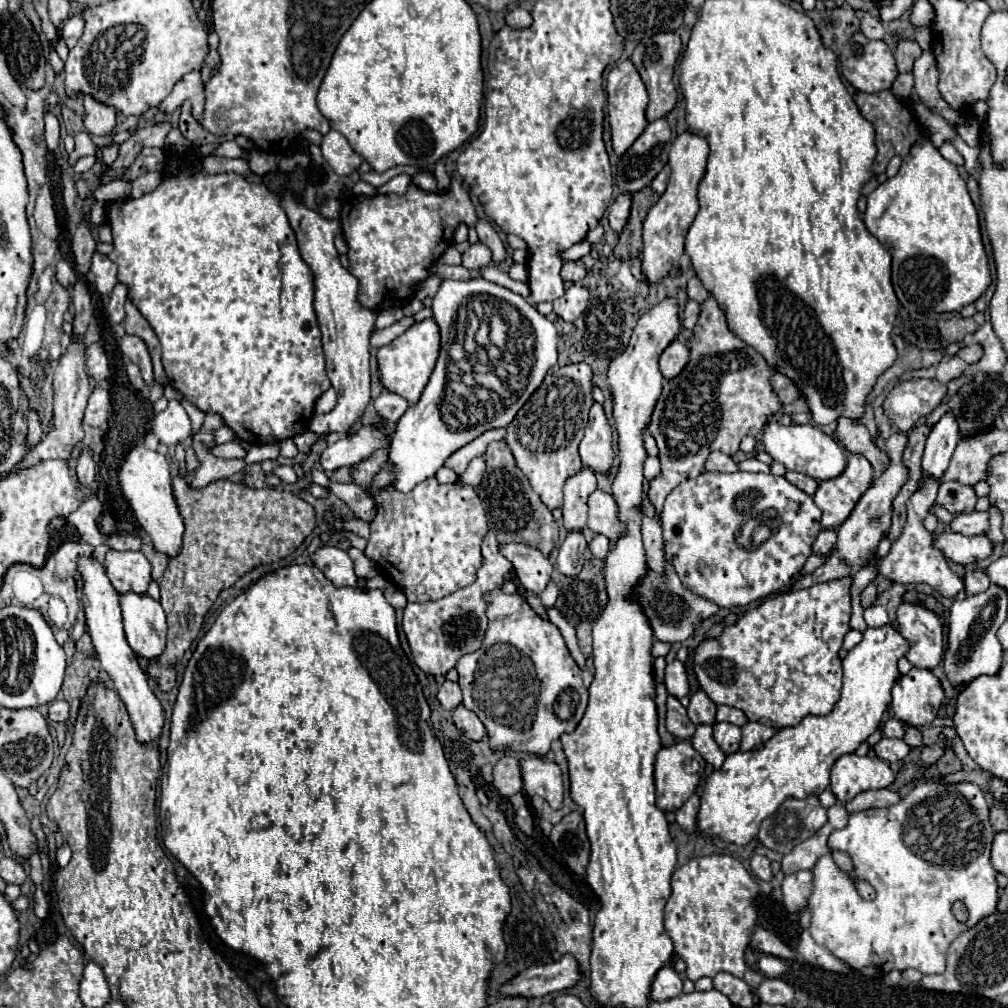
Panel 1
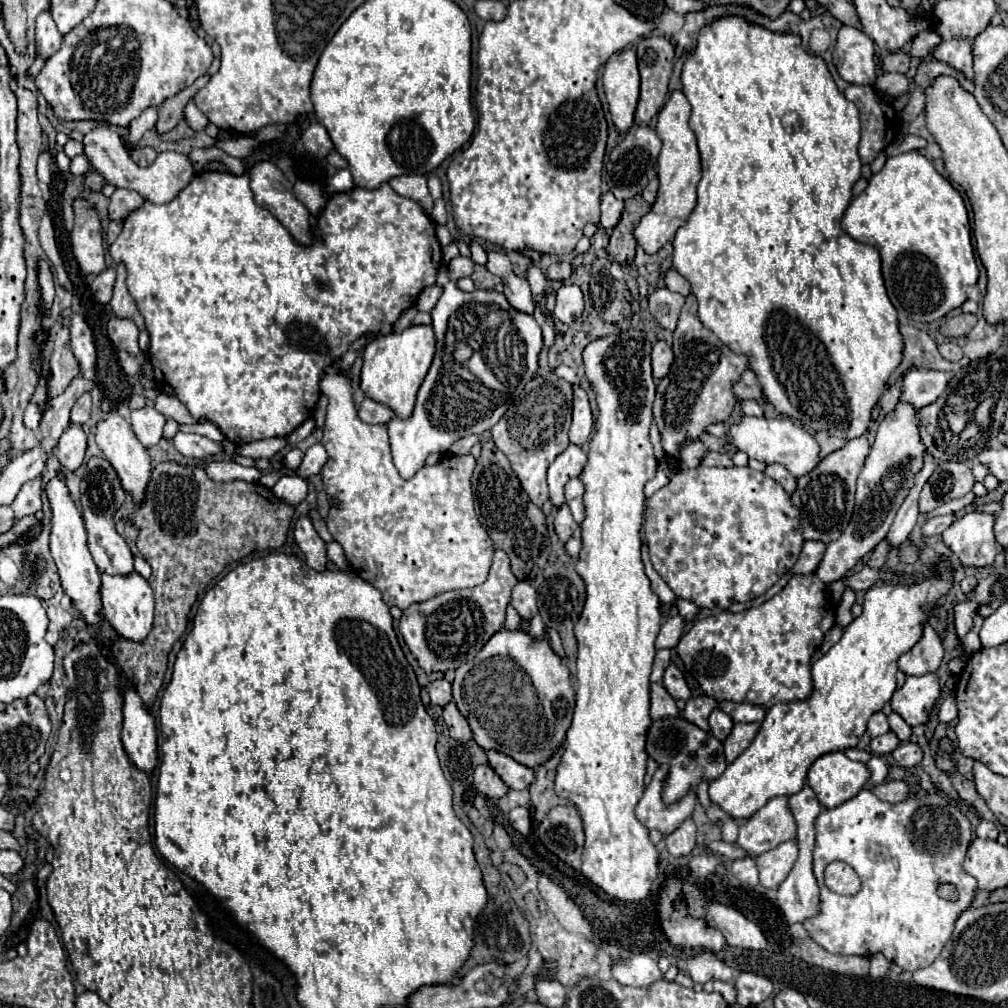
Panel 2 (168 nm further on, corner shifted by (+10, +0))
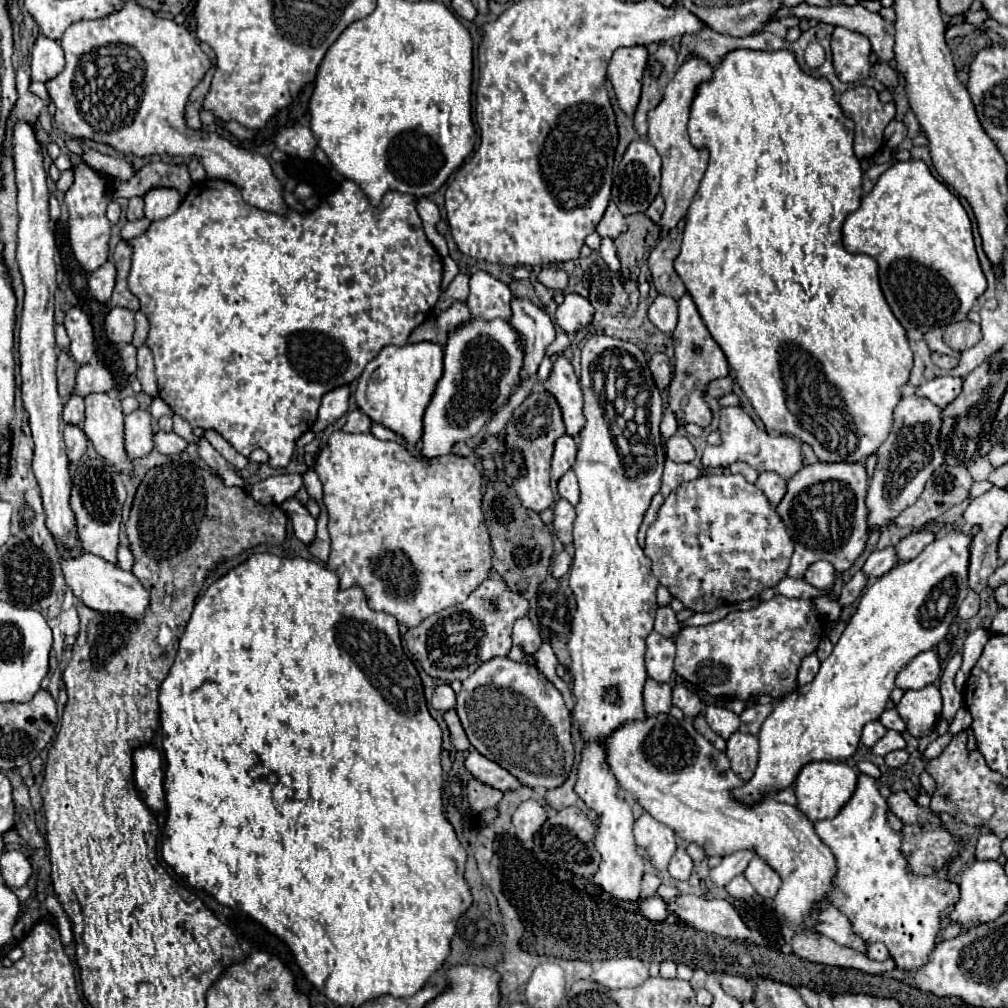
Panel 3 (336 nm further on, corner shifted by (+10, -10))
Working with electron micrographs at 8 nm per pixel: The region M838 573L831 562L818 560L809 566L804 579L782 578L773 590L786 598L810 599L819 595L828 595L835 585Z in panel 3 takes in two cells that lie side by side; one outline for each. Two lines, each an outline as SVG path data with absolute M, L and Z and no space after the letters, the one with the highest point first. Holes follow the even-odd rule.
M818 560L818 562L809 566L809 569L805 572L804 580L814 588L830 592L835 585L838 573L831 562Z
M791 577L782 578L781 581L773 587L773 590L786 598L810 599L819 595L828 595L828 591L814 588L804 579L795 579Z

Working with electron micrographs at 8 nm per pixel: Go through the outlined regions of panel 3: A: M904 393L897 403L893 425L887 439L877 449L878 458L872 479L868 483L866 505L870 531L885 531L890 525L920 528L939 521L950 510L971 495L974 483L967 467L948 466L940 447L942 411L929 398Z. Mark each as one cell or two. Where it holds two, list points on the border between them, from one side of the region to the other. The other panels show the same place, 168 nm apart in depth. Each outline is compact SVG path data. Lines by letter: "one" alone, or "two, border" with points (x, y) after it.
A: two, border (943, 463), (930, 474), (914, 502), (905, 507), (890, 524)

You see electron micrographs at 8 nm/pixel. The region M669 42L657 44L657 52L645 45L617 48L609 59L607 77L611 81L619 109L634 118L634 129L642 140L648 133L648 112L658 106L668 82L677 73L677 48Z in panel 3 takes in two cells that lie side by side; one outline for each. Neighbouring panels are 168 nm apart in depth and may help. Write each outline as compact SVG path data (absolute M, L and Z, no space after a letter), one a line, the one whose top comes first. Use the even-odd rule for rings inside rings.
M669 42L657 44L657 52L651 51L642 78L642 91L634 112L634 129L642 140L648 133L648 112L658 106L668 82L677 73L677 48Z
M645 45L617 48L609 59L607 77L611 81L619 109L634 117L642 91L642 78L651 50Z

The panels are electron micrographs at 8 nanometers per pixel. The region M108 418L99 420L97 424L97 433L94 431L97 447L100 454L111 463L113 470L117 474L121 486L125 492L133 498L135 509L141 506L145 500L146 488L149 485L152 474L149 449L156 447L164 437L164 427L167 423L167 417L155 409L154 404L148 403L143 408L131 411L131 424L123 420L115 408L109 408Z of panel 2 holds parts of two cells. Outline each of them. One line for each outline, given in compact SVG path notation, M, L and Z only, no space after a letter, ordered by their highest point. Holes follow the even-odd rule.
M148 403L143 408L131 411L131 428L137 439L145 448L156 447L164 437L164 427L167 417L155 409L154 404Z
M109 408L107 411L109 417L106 420L101 419L95 422L97 424L97 433L94 431L95 441L100 449L100 454L111 463L119 481L121 481L121 486L133 498L134 507L137 509L145 500L146 488L152 474L152 458L149 449L141 444L141 441L137 439L137 435L134 435L131 425L123 420L115 408Z

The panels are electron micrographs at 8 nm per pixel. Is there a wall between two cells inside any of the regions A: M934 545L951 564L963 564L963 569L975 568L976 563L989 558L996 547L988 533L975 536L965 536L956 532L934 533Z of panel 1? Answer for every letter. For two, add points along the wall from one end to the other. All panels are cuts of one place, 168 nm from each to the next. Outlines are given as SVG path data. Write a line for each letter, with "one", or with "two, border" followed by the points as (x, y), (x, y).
A: one

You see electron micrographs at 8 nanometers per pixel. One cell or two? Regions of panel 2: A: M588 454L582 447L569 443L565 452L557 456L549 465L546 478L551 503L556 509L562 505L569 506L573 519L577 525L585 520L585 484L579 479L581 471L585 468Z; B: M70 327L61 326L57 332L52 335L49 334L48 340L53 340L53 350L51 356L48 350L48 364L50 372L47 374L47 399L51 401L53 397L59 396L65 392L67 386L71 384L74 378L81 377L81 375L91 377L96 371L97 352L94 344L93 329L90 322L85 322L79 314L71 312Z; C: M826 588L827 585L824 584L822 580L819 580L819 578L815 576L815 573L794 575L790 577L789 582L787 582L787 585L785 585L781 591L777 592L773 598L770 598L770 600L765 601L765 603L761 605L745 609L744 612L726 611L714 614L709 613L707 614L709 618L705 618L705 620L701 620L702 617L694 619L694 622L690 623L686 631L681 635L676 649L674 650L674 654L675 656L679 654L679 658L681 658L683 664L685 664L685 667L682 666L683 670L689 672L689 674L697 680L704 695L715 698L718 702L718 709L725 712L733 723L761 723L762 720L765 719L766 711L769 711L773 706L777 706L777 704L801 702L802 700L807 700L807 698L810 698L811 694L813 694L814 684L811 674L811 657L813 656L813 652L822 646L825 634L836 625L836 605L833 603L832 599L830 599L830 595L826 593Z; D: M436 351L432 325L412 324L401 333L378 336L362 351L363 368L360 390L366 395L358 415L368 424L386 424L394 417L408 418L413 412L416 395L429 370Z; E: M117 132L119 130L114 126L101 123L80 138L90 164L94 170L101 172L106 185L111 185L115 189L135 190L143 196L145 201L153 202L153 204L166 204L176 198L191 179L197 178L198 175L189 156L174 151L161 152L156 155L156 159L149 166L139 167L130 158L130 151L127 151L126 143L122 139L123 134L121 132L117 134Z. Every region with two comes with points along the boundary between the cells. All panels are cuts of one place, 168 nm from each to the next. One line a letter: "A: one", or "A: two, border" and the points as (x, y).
A: two, border (578, 478), (573, 477), (564, 486), (566, 504)
B: two, border (70, 327), (70, 348), (82, 374)
C: two, border (718, 703), (724, 700), (736, 701), (738, 703), (746, 702), (758, 705), (766, 710)
D: two, border (366, 397), (368, 396), (384, 403), (396, 416)
E: one

